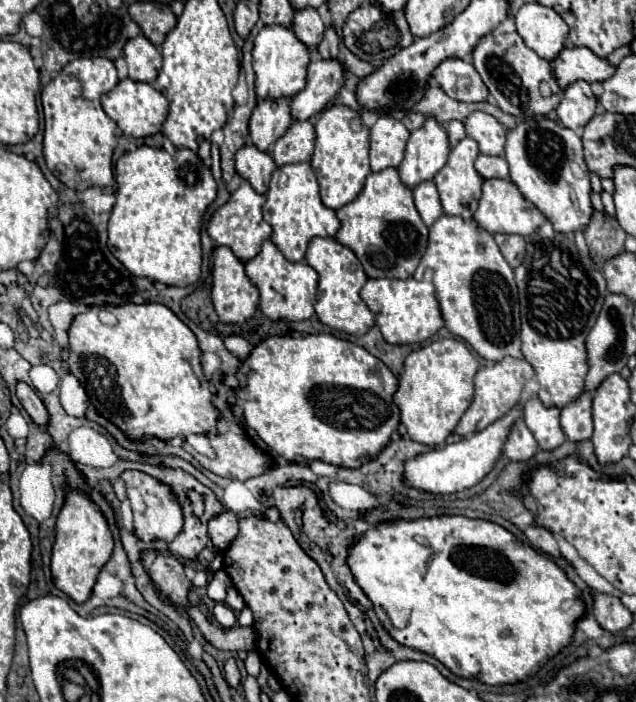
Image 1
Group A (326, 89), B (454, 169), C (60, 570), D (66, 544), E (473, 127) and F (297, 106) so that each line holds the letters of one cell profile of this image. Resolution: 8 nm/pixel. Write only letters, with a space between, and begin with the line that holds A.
A F
B
C D
E

